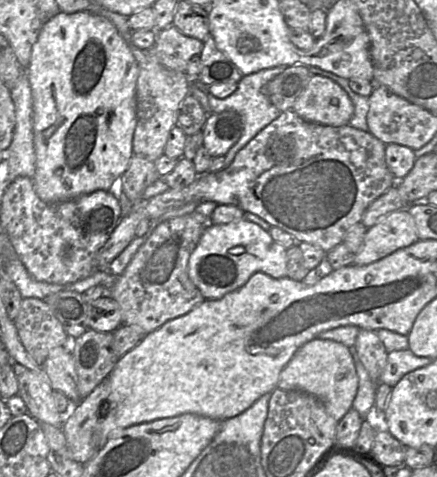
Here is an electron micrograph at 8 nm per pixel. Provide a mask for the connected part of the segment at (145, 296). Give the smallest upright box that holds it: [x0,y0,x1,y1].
[108,211,210,334]

